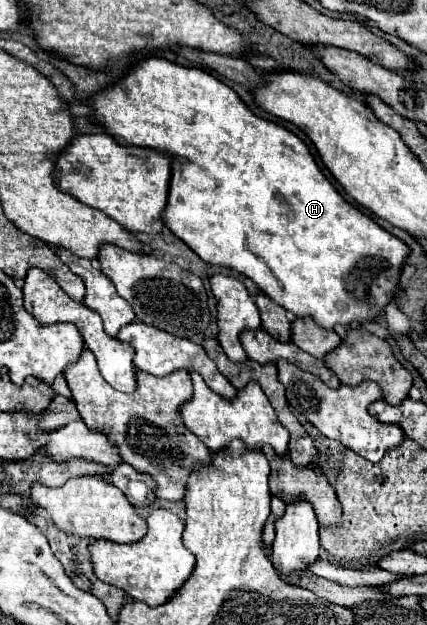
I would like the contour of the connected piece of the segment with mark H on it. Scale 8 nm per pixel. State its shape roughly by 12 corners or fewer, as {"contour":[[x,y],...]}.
{"contour":[[167,58],[89,98],[171,158],[165,226],[319,326],[397,294],[407,244],[309,148]]}

